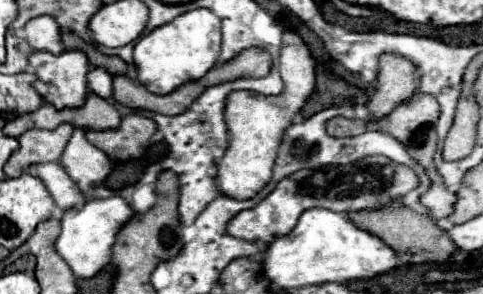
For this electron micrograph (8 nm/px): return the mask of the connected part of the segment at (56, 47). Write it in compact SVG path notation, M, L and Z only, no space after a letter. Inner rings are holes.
M38 16L32 18L26 26L26 40L34 50L44 50L52 54L62 54L64 44L62 44L62 34L60 26L52 16Z

